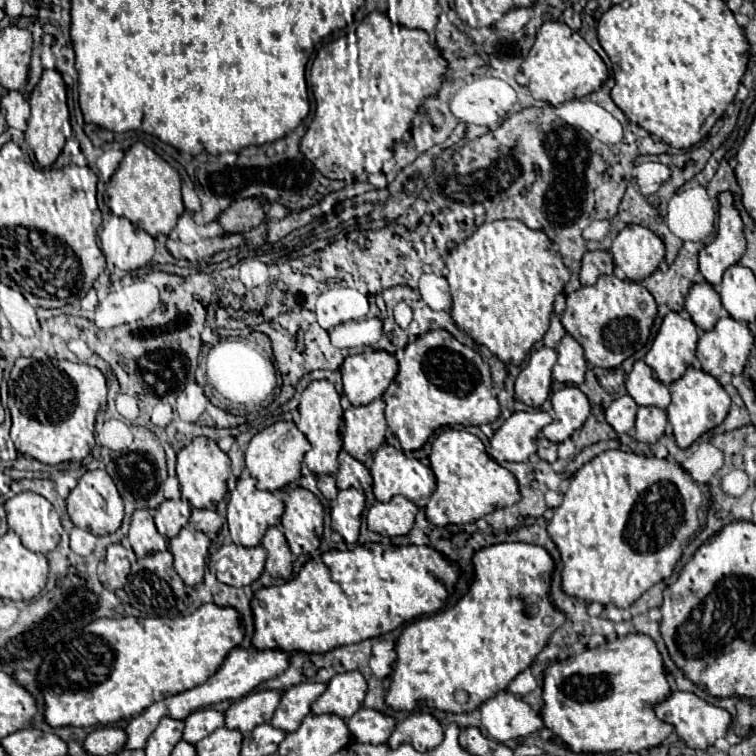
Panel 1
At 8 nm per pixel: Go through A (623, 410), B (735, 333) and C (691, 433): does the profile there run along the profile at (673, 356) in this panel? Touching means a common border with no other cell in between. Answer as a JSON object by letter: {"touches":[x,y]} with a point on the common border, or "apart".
{"A":"apart","B":{"touches":[696,346]},"C":{"touches":[683,373]}}

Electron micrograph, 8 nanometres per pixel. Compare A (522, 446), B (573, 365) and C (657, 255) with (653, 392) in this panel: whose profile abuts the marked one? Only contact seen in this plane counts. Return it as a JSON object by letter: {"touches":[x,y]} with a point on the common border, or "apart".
{"A":"apart","B":"apart","C":"apart"}

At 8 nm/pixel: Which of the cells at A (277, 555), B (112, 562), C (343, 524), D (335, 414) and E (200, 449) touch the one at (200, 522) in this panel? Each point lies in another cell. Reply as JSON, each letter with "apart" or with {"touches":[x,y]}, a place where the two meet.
{"A":"apart","B":"apart","C":"apart","D":"apart","E":{"touches":[202,508]}}

